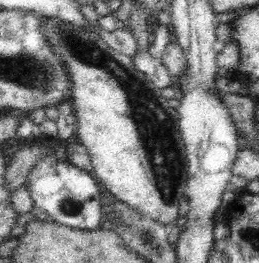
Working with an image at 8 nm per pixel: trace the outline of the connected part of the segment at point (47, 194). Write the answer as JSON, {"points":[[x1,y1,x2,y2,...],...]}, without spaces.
{"points":[[50,141,52,148,49,153,35,163,27,175,26,186,32,197,33,207,43,209,53,217,54,221,73,229,99,229,103,219,102,205,100,202,101,185,93,173,89,173,74,164,58,162,55,157,55,141]]}

